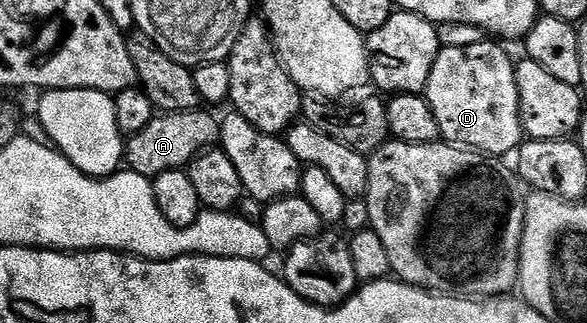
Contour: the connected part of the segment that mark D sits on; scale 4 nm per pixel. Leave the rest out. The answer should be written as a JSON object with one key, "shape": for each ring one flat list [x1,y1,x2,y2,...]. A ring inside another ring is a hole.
{"shape":[[482,41,475,45,467,45,463,49,442,47,437,52,437,60,431,69,431,77,425,86,423,98,429,102,431,113,435,113,435,121,439,121,441,139,444,142,480,151,490,157,502,157,501,155,507,154,508,151,513,153,520,148,523,142,523,128,517,68,514,60,509,60,508,53,503,48,496,47,501,45,493,43]]}

